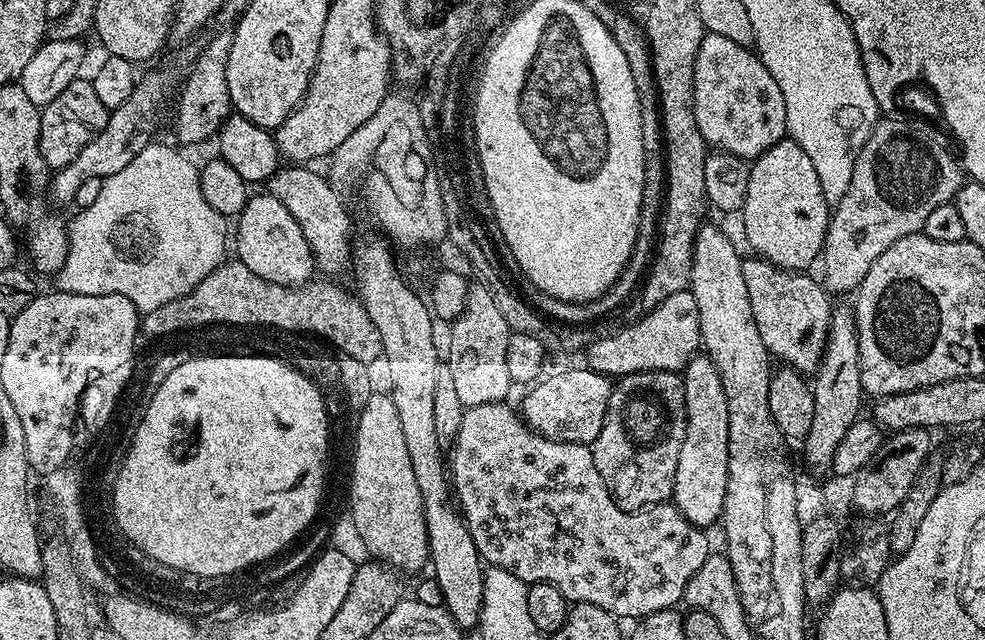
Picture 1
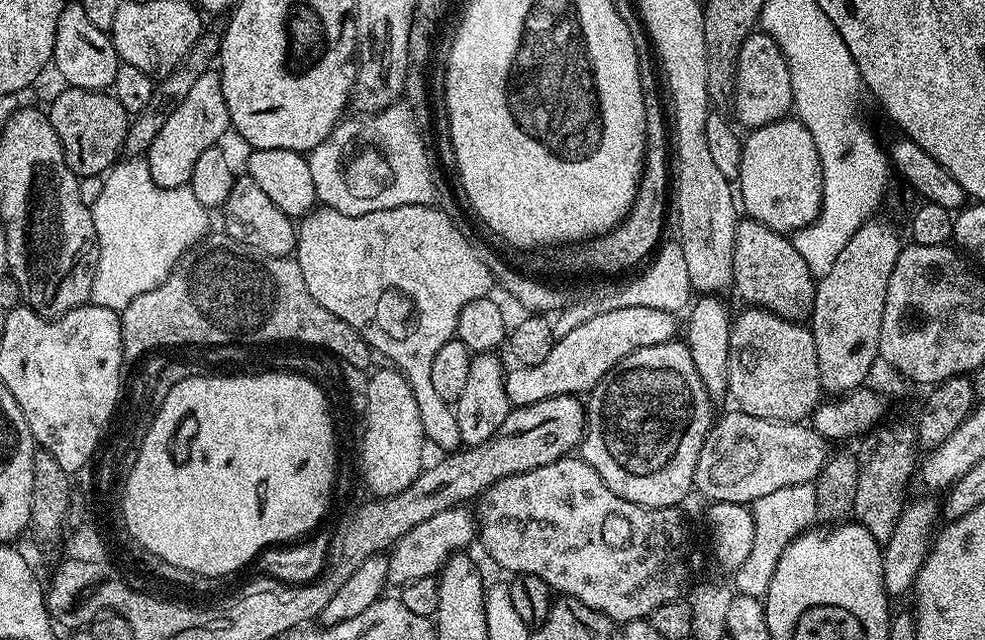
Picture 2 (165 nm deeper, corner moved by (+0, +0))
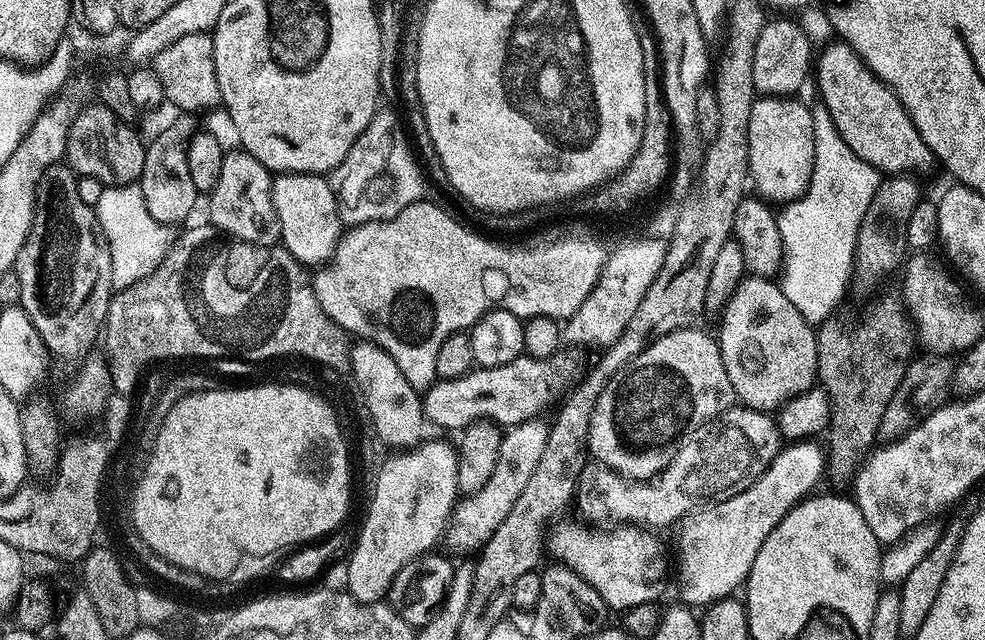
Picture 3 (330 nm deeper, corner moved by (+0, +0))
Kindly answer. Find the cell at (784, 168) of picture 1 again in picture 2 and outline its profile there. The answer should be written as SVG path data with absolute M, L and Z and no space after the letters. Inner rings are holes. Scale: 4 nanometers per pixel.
M785 118L751 129L742 143L738 200L743 211L770 230L785 234L813 224L822 206L822 166L810 130L795 118Z

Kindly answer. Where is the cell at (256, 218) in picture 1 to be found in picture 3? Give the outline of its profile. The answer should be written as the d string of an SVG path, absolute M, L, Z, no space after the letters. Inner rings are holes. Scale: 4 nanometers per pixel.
M243 150L225 151L218 182L212 187L208 200L208 216L213 229L229 232L229 237L245 244L260 244L271 248L281 243L280 223L272 201L273 173L258 158Z

